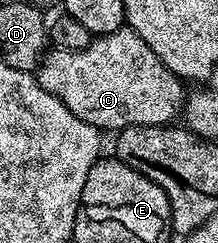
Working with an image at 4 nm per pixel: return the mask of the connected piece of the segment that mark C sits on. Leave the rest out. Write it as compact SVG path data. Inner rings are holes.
M128 28L94 37L82 50L50 49L42 57L35 77L42 88L51 92L51 96L67 104L69 111L79 116L79 120L96 126L101 132L120 132L129 126L168 126L176 123L185 109L187 90L184 90L182 79L170 72L159 56L143 44L141 37Z

